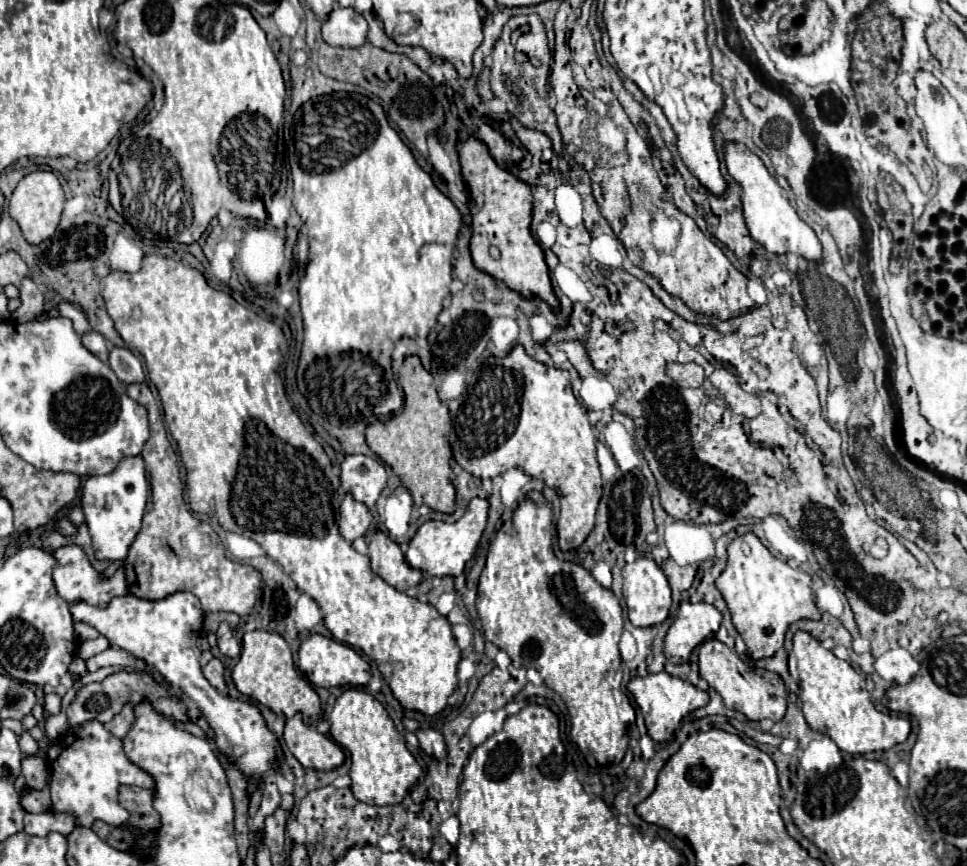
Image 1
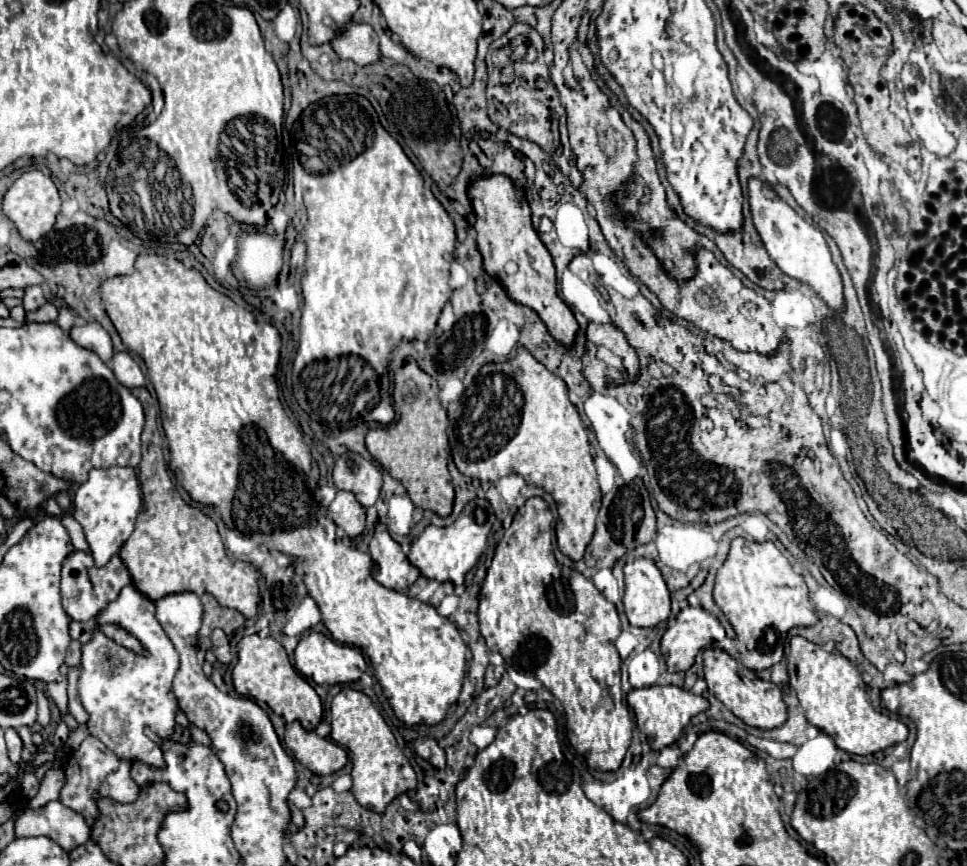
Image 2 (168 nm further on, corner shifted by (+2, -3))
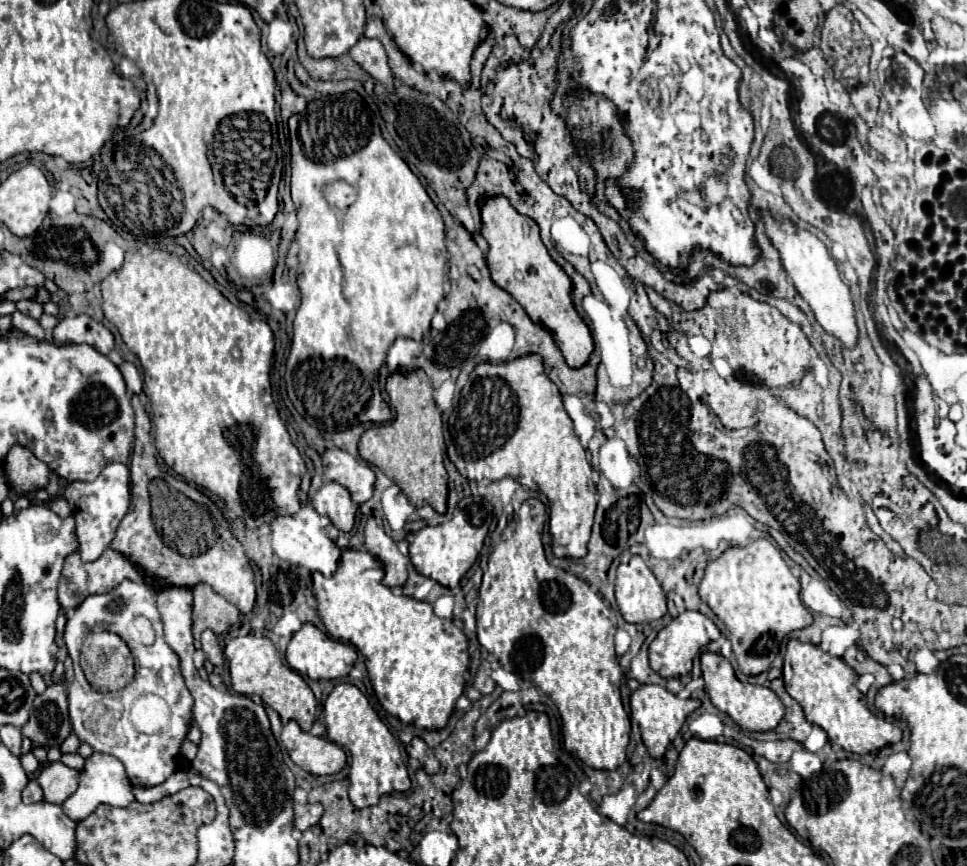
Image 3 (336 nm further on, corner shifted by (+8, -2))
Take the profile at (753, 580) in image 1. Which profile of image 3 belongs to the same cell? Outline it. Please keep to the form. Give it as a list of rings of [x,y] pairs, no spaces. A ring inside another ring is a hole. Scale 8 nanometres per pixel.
[[[758,539],[748,547],[730,547],[716,561],[710,561],[698,587],[702,601],[726,625],[738,667],[746,675],[766,671],[782,639],[796,629],[812,625],[810,611],[800,601],[800,581],[790,573],[780,547]]]

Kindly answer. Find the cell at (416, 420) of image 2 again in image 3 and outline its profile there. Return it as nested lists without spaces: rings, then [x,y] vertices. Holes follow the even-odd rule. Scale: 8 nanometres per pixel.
[[[414,369],[410,373],[394,373],[386,381],[386,393],[390,397],[390,407],[396,411],[394,423],[366,429],[358,443],[360,457],[394,479],[412,505],[430,505],[436,513],[444,515],[448,497],[448,473],[444,466],[443,423],[432,397],[432,383],[422,369]]]

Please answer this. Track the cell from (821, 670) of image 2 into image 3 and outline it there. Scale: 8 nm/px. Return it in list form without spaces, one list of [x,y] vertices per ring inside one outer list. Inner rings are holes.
[[[790,639],[784,655],[782,675],[786,691],[800,703],[806,719],[822,727],[828,733],[830,743],[840,745],[844,751],[866,755],[902,739],[902,731],[896,725],[876,717],[866,707],[864,695],[856,687],[856,671],[842,659],[824,653],[818,645]]]

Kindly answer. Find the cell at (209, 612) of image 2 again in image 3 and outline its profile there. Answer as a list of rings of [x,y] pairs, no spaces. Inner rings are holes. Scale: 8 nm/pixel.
[[[204,583],[196,585],[192,593],[194,593],[194,613],[192,613],[194,647],[200,649],[200,633],[204,629],[212,629],[216,635],[226,633],[232,625],[240,621],[240,611]]]

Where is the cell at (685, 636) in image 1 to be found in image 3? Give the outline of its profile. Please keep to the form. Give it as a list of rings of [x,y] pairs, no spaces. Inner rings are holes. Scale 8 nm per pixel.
[[[684,611],[678,617],[674,617],[650,643],[650,667],[664,679],[686,675],[692,669],[694,655],[700,653],[710,641],[718,637],[720,637],[718,627],[706,615],[702,615],[700,611]]]

